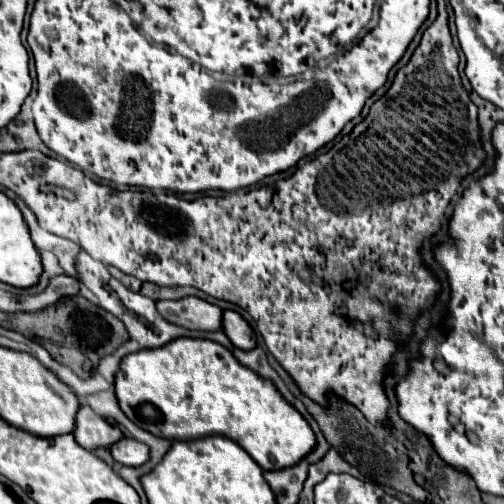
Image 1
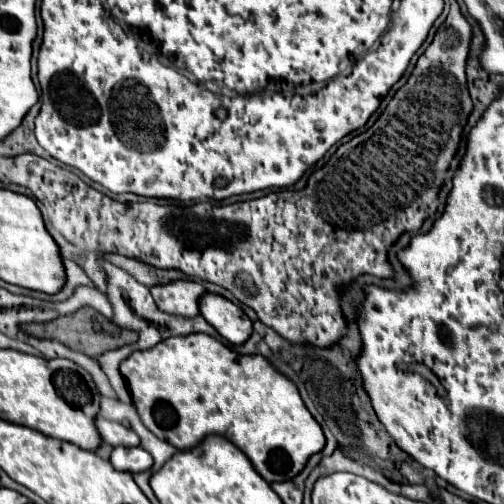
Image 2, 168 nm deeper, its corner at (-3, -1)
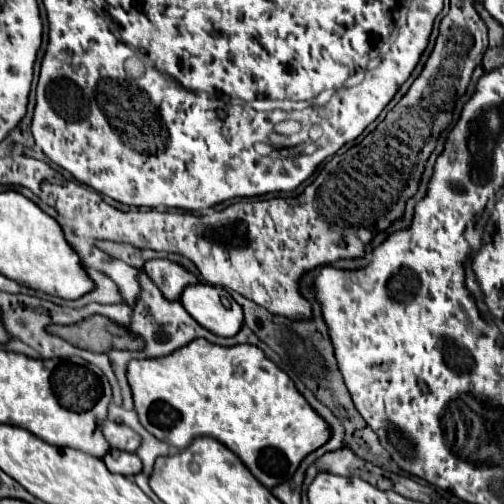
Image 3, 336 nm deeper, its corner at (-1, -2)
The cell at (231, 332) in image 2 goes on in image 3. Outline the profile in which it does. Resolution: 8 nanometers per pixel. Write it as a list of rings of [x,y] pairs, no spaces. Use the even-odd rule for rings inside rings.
[[[190,284],[180,302],[200,326],[218,336],[234,336],[244,324],[242,308],[220,286]]]

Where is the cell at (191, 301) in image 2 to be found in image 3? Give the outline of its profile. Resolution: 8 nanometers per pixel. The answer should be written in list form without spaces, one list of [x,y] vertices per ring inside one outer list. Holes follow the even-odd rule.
[[[148,260],[144,264],[144,272],[158,284],[158,288],[162,290],[162,294],[168,300],[176,300],[180,298],[182,290],[188,284],[196,282],[196,276],[186,270],[184,266],[172,262],[172,260]]]

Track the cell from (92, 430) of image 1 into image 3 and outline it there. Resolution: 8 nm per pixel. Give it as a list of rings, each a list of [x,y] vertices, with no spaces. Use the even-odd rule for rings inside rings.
[[[104,420],[102,432],[104,432],[104,438],[108,440],[108,444],[112,448],[118,448],[118,450],[124,450],[124,452],[134,452],[140,446],[140,436],[124,424]]]

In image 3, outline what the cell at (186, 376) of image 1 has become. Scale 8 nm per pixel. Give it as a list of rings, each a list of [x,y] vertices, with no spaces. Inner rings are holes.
[[[196,338],[174,354],[154,360],[132,360],[128,364],[128,382],[134,394],[138,418],[152,436],[176,446],[178,450],[186,448],[198,436],[216,438],[230,448],[266,488],[274,488],[290,480],[300,462],[330,438],[330,426],[296,390],[288,374],[252,344],[218,346]]]

